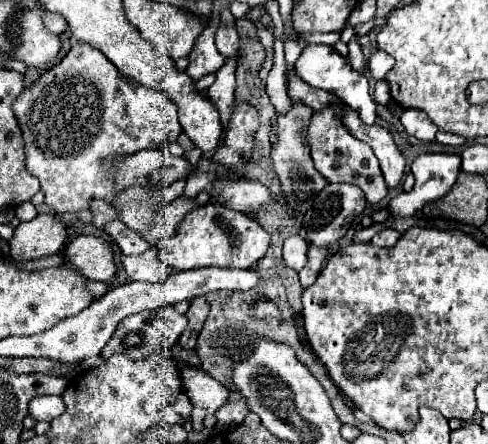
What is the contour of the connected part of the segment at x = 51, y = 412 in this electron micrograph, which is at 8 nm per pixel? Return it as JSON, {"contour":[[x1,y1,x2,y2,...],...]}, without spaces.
{"contour":[[38,395,28,405,28,415,34,421,52,421,64,411,64,401,52,395]]}

